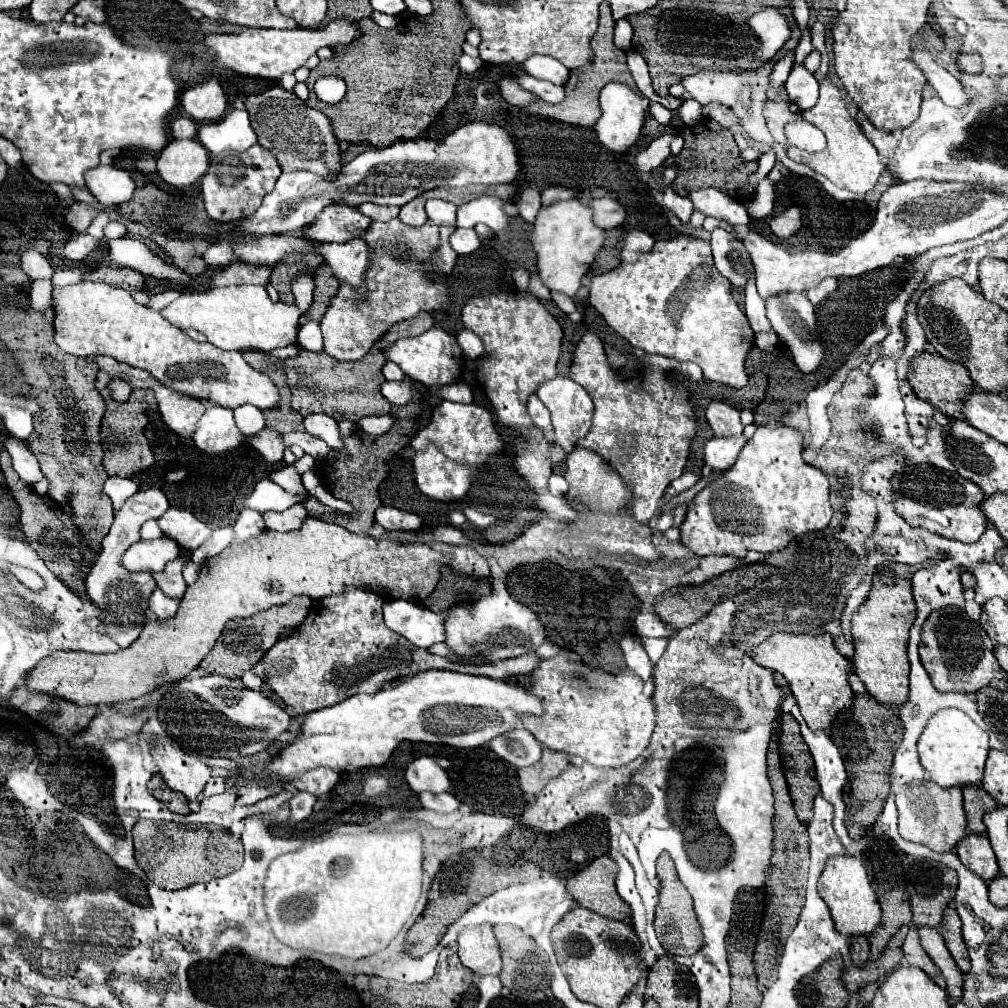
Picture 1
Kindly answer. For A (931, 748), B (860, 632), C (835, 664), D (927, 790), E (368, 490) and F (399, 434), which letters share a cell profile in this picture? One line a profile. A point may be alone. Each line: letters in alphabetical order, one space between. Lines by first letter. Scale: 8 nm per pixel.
A
B
C
D
E F

